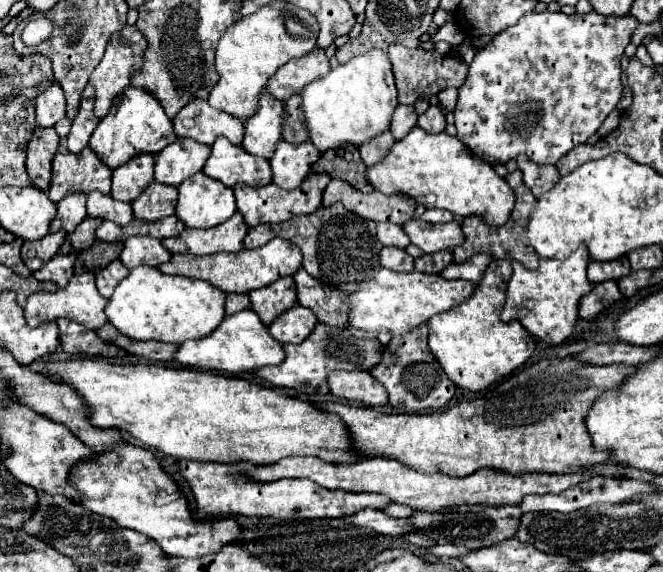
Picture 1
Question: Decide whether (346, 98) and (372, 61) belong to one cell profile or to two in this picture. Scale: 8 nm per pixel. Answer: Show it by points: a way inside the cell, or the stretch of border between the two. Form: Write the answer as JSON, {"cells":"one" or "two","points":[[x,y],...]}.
{"cells":"one","points":[[362,80]]}

